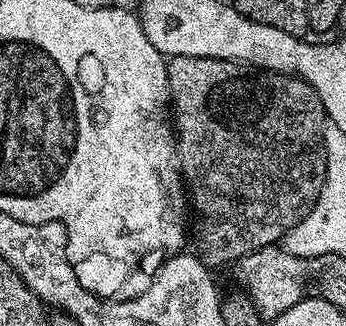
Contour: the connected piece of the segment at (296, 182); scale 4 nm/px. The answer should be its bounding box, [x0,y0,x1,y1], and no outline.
[167,56,327,269]

